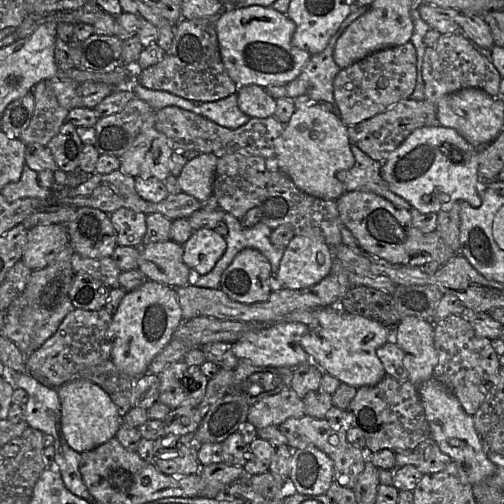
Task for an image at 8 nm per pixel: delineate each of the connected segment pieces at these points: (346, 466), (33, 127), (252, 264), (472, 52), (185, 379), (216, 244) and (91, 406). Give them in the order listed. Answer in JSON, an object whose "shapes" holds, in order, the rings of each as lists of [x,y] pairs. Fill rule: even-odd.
{"shapes":[[[[307,414],[300,418],[289,418],[278,426],[280,432],[287,438],[291,449],[312,446],[324,452],[333,462],[334,482],[353,489],[358,476],[364,470],[368,453],[352,445],[347,440],[346,431],[340,428],[325,419],[316,419]]],[[[40,81],[31,90],[35,108],[29,126],[21,134],[25,145],[47,146],[66,122],[68,110],[57,101],[51,89],[51,81]]],[[[245,248],[238,252],[223,271],[219,289],[238,303],[255,304],[266,301],[270,294],[269,261],[258,250]]],[[[461,33],[442,34],[434,46],[427,47],[422,66],[425,99],[436,105],[443,97],[463,89],[480,89],[492,97],[500,95],[502,76],[492,61],[475,49]]],[[[183,361],[167,365],[159,377],[159,400],[170,410],[181,406],[195,407],[202,401],[209,378],[197,365]]],[[[199,229],[182,246],[184,263],[200,276],[214,268],[225,253],[227,243],[213,229]]],[[[74,380],[60,386],[57,392],[61,408],[61,430],[67,444],[73,450],[83,453],[115,438],[122,418],[102,388],[88,381]]]]}

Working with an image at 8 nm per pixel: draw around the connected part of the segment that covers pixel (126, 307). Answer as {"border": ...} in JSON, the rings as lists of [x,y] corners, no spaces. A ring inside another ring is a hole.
{"border":[[[147,280],[140,287],[127,291],[113,313],[108,328],[112,342],[110,359],[127,377],[146,374],[149,364],[173,339],[173,333],[182,320],[175,288]]]}

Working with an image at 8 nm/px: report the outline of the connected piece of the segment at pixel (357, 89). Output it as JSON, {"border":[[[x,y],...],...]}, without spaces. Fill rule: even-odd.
{"border":[[[411,42],[366,56],[341,69],[334,79],[334,98],[340,110],[341,120],[347,126],[354,126],[385,112],[402,100],[411,99],[416,81],[417,51]]]}

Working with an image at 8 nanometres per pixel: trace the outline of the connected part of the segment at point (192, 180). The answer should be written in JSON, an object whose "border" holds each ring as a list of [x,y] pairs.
{"border":[[[206,153],[188,160],[177,177],[181,191],[200,202],[209,198],[213,194],[217,160],[213,154]]]}

